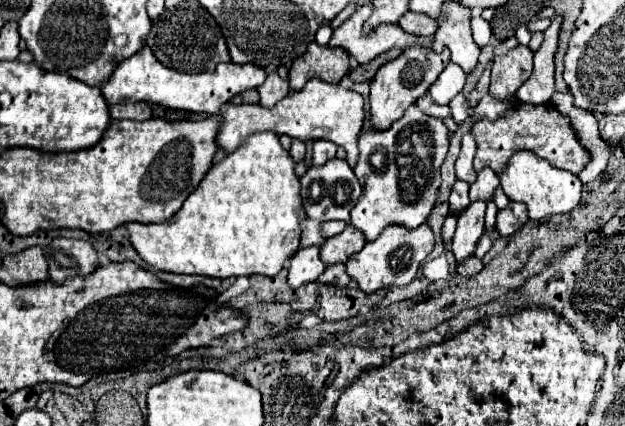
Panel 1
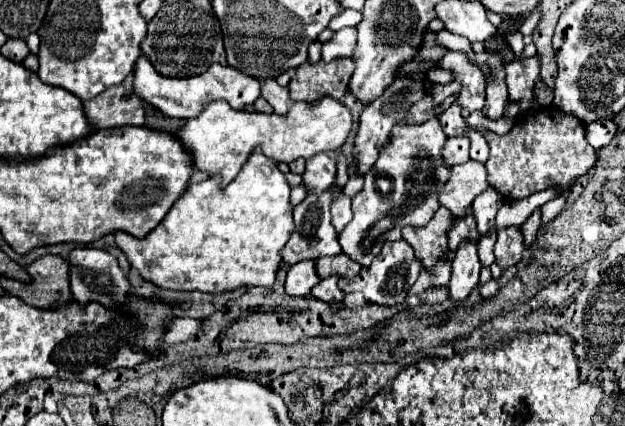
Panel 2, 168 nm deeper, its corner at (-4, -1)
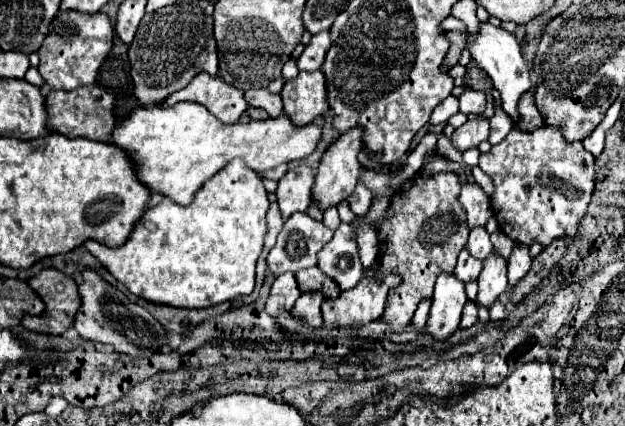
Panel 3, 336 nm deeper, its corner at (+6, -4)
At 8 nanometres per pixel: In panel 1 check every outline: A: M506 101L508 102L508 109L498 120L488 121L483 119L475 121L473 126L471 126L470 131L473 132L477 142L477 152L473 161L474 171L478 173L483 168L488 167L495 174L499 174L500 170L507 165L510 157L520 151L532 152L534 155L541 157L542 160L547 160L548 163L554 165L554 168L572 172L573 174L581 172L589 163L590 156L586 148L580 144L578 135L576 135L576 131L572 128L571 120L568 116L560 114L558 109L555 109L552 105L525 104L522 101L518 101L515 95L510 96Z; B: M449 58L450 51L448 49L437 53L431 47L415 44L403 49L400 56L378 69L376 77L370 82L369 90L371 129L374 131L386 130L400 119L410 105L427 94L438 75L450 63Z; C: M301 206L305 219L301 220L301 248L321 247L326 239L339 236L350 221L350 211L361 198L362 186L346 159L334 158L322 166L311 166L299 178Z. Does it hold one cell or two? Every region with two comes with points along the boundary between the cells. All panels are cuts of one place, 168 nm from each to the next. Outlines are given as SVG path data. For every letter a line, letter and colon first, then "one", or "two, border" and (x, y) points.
A: one
B: one
C: two, border (347, 223), (343, 220), (328, 220), (321, 227), (321, 232), (326, 238)

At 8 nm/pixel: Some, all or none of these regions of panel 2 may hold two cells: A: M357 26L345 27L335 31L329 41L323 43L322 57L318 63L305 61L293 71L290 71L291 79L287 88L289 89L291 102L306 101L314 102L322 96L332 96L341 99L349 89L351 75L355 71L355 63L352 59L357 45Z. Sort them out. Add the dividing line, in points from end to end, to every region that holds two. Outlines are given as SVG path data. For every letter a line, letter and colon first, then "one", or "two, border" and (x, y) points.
A: two, border (351, 58), (339, 56), (328, 61), (320, 60)

